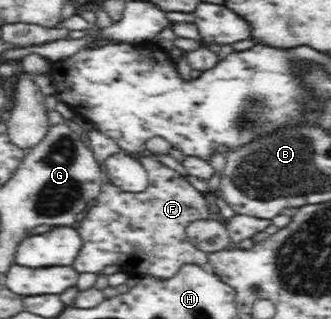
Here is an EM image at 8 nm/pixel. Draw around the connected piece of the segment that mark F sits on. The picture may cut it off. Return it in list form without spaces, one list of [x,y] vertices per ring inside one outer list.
[[[96,129],[84,133],[91,140],[92,153],[104,177],[98,198],[91,203],[84,219],[79,221],[77,231],[82,239],[82,247],[73,259],[72,267],[78,273],[95,272],[96,274],[99,270],[103,270],[103,266],[121,264],[135,274],[153,274],[153,276],[165,276],[165,278],[171,278],[185,263],[197,263],[205,267],[206,252],[193,246],[186,235],[186,228],[190,222],[209,218],[209,210],[207,210],[207,204],[203,200],[201,191],[195,189],[183,175],[177,173],[173,168],[161,163],[155,157],[143,155],[139,158],[139,162],[148,174],[146,189],[143,192],[123,192],[105,176],[106,168],[104,167],[108,160],[113,159],[114,153],[120,154],[119,145]]]

